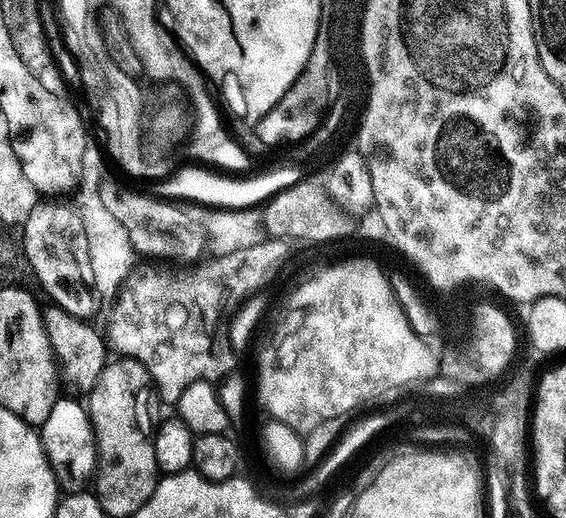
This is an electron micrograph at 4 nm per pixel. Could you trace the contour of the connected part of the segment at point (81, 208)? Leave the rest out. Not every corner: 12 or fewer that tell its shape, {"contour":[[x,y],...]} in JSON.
{"contour":[[101,173],[76,187],[97,295],[113,299],[136,262],[100,196]]}

